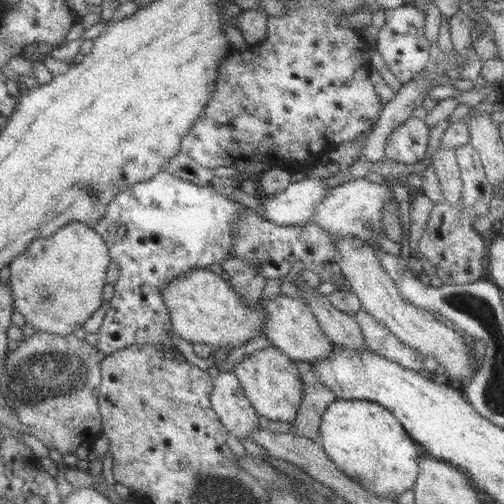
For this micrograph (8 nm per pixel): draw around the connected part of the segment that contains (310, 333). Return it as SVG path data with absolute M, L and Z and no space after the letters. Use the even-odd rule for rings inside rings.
M286 295L261 299L266 320L263 326L263 336L271 341L271 344L279 348L292 360L312 362L316 359L325 359L333 351L334 343L322 332L314 313L302 298L292 298Z

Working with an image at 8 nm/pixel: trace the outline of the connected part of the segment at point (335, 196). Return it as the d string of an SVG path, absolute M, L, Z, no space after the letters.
M366 177L350 179L329 189L326 198L315 208L315 218L324 230L334 236L355 236L361 240L375 241L383 230L383 208L395 200L392 190L384 184L371 182Z

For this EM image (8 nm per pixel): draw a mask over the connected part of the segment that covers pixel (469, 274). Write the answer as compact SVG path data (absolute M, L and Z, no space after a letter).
M470 142L455 149L457 163L463 180L461 203L457 207L438 204L428 217L426 228L418 241L418 254L434 266L435 276L443 284L474 282L487 274L487 254L484 238L472 226L475 216L489 213L489 204L495 190L487 179L479 152Z

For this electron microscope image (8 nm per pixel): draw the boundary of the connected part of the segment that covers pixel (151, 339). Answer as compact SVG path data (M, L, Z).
M162 170L157 175L154 175L150 180L138 181L136 184L129 186L128 188L123 188L114 200L109 204L109 209L107 213L98 221L95 229L98 234L102 236L102 239L106 242L109 255L112 260L120 266L120 275L116 282L114 282L114 295L110 298L110 307L107 309L105 314L105 319L102 322L101 327L97 331L99 334L97 349L105 353L106 355L112 354L112 352L120 350L128 345L133 344L144 344L150 343L153 345L158 345L167 351L174 351L175 353L180 353L172 339L168 337L168 330L173 331L172 325L170 324L170 315L168 312L168 307L165 305L165 300L162 298L161 288L164 288L166 284L173 281L174 277L179 277L185 275L187 272L204 269L208 265L213 263L218 263L222 259L227 259L232 257L230 250L232 250L232 244L234 244L233 232L235 231L235 224L239 219L239 216L246 211L252 211L253 208L248 208L244 204L240 203L240 199L225 198L225 196L220 196L213 190L213 187L208 186L196 186L187 180L184 180L180 176L172 176L166 171Z

